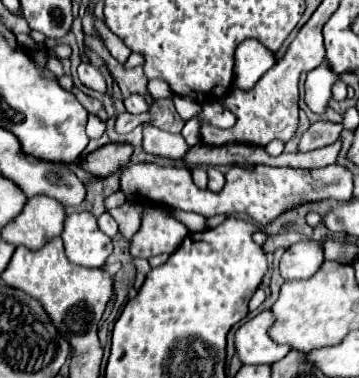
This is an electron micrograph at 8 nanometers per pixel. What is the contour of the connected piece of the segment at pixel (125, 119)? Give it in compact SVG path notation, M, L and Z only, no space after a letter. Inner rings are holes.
M123 112L123 114L119 114L117 120L115 120L115 128L117 128L119 134L129 134L131 130L135 130L135 128L141 126L141 124L152 124L153 120L154 118L149 112L139 114L139 116L133 116L133 114L129 114L129 112Z

